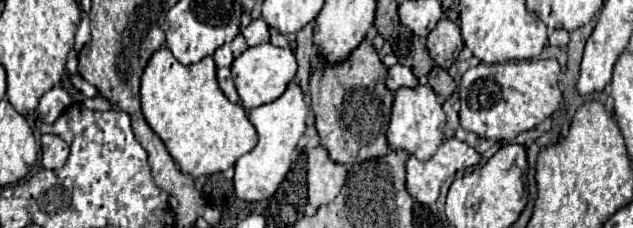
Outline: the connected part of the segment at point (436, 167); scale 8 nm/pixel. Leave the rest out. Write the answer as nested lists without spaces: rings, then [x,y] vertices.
[[[457,137],[445,139],[441,143],[441,147],[437,149],[437,153],[429,159],[429,161],[419,161],[415,157],[407,159],[407,193],[417,199],[423,205],[431,205],[437,201],[439,197],[439,189],[441,185],[451,179],[457,177],[457,173],[463,173],[469,167],[475,167],[481,161],[481,157],[475,153],[475,149],[471,149],[467,143],[459,141]]]

